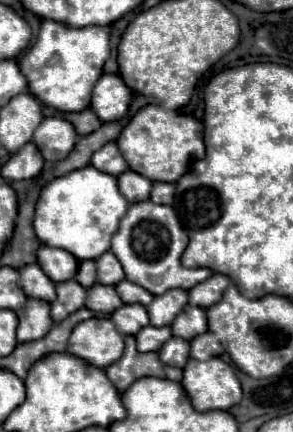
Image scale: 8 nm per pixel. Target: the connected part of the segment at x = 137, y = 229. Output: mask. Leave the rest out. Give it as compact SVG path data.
M147 199L129 207L123 221L119 223L119 231L113 235L111 253L119 257L119 263L123 265L129 281L143 285L153 295L161 295L175 287L189 291L191 287L213 275L213 271L207 267L187 269L181 265L179 257L185 251L187 243L187 233L183 231L175 209L169 205L155 205Z

